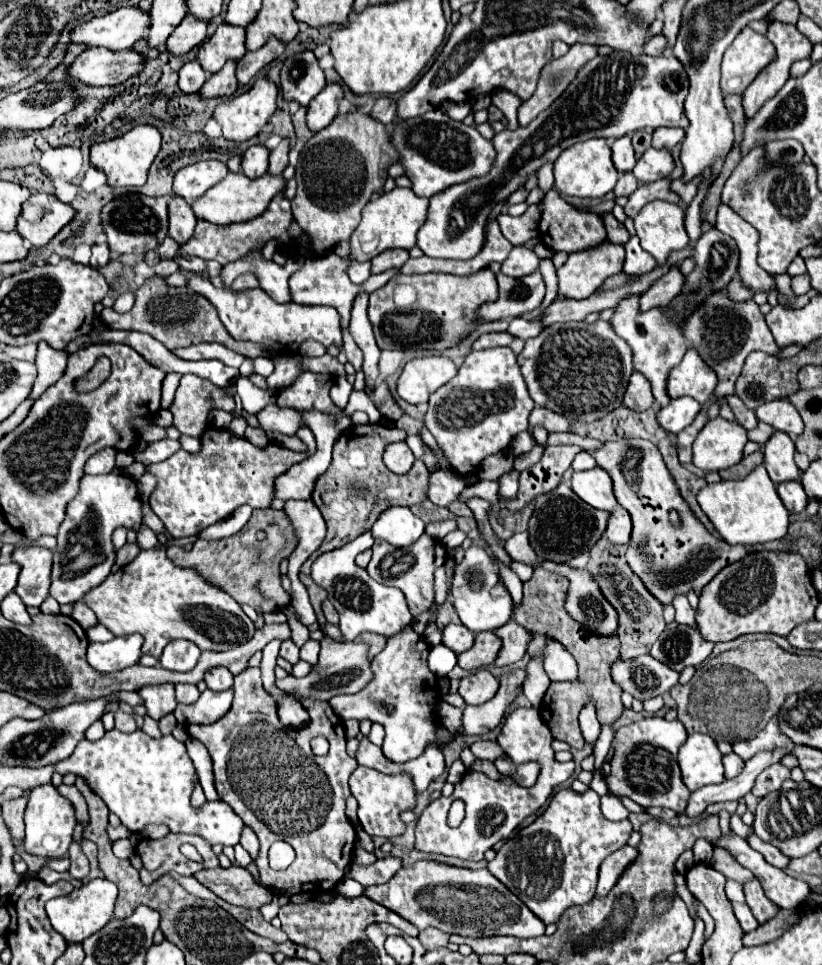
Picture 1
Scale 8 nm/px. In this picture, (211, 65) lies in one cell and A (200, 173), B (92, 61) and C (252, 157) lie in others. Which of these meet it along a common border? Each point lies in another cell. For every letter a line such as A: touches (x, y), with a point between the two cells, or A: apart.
A: apart
B: apart
C: apart

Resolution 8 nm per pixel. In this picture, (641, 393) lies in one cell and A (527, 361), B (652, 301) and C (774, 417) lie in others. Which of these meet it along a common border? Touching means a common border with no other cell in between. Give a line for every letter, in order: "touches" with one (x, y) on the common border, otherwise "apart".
A: touches (626, 387)
B: apart
C: apart

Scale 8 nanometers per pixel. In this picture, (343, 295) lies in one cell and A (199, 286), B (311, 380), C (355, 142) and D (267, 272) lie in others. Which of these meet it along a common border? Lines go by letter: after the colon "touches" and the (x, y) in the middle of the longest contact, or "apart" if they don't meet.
A: touches (331, 307)
B: apart
C: touches (320, 257)
D: touches (291, 275)

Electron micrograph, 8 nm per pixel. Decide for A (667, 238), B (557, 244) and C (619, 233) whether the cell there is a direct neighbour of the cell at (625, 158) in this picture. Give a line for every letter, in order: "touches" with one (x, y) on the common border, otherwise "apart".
A: apart
B: apart
C: apart

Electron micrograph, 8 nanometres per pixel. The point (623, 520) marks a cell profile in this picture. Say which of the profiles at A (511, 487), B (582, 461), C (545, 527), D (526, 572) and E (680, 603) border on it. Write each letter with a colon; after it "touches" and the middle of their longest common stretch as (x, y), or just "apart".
A: apart
B: apart
C: touches (606, 523)
D: apart
E: apart

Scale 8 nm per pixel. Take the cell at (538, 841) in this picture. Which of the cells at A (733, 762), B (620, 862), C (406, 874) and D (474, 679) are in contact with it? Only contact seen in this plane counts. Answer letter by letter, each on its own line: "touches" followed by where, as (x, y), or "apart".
A: apart
B: touches (601, 864)
C: touches (516, 895)
D: apart

